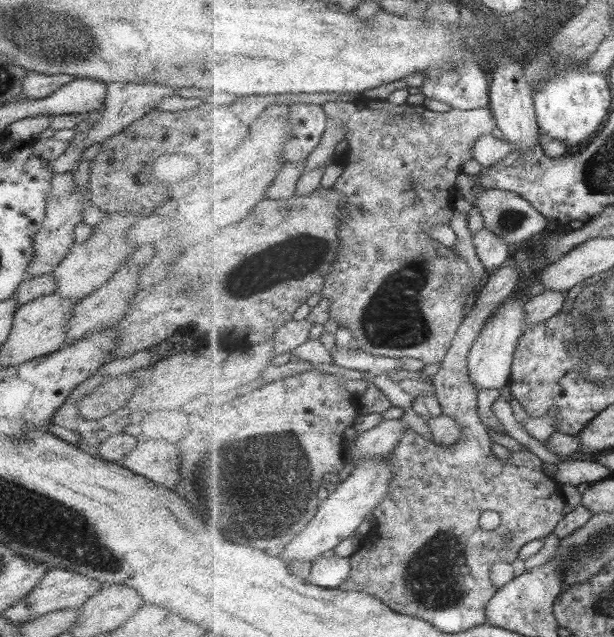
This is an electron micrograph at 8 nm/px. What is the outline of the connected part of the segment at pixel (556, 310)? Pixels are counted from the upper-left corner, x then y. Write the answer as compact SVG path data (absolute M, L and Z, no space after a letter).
M546 289L543 294L534 296L526 304L526 322L525 331L535 329L555 315L558 315L568 302L568 292L552 291Z

